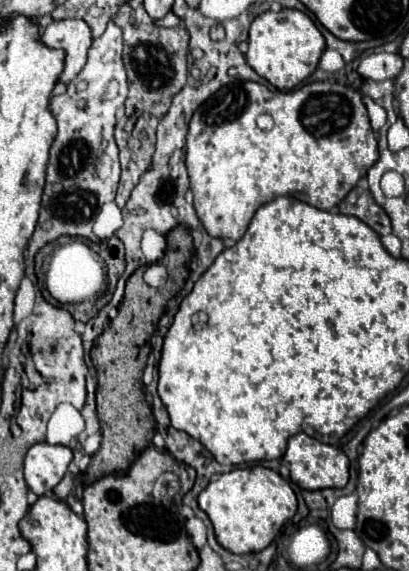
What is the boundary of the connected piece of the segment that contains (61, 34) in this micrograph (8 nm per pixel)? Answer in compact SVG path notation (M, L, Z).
M58 20L42 30L40 40L48 48L64 50L66 56L60 82L68 84L86 64L86 52L92 44L92 34L84 20Z

